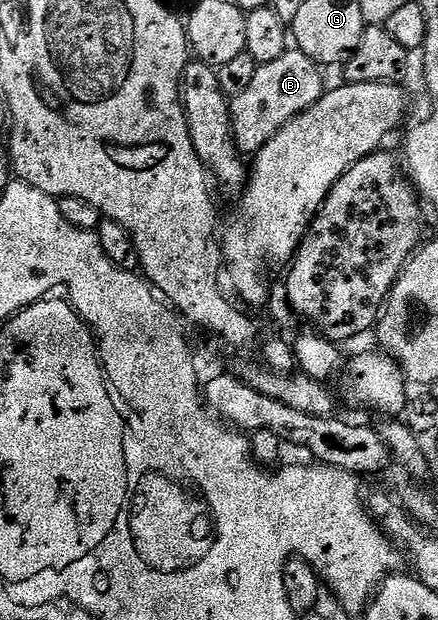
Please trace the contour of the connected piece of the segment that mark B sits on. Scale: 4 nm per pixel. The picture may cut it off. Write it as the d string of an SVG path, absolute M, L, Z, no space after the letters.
M288 50L277 62L260 64L249 90L234 97L231 106L231 135L240 153L254 154L263 149L293 118L309 110L323 97L324 69L304 52Z

